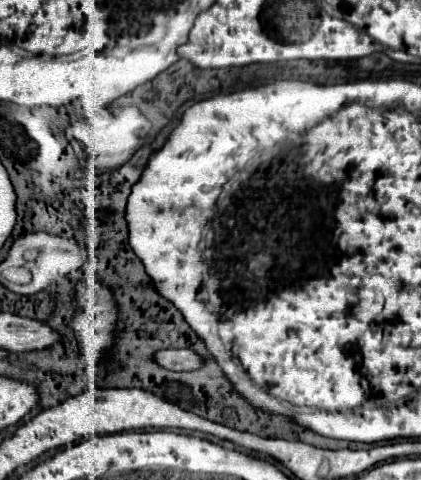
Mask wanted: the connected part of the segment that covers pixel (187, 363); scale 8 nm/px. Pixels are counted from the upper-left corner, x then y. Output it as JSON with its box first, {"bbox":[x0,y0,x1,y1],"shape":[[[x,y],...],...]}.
{"bbox":[154,348,202,372],"shape":[[[168,348],[168,350],[158,350],[154,354],[154,360],[168,370],[176,370],[176,372],[188,372],[188,370],[196,370],[198,366],[202,366],[202,358],[192,352],[192,350],[178,350],[178,348]]]}

